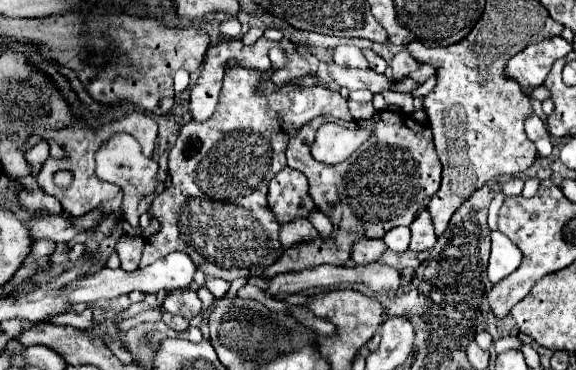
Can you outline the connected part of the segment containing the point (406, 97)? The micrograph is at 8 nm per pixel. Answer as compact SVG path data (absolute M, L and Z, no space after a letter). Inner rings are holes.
M384 90L382 94L388 105L395 104L399 108L402 108L401 110L403 110L403 112L408 114L412 114L415 111L413 106L413 97L410 93Z

